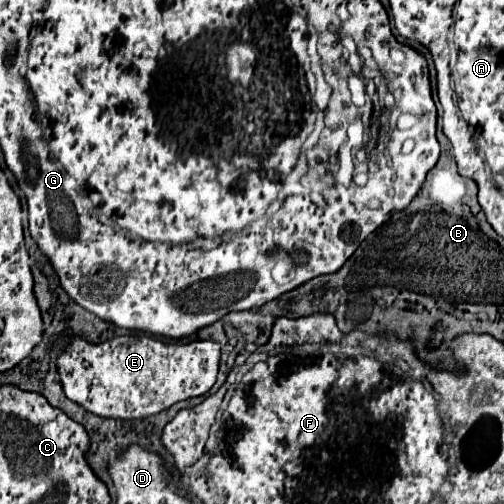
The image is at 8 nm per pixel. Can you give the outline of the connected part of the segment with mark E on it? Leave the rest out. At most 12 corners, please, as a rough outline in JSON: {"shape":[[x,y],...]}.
{"shape":[[132,333],[60,355],[66,397],[142,419],[204,395],[220,345]]}

